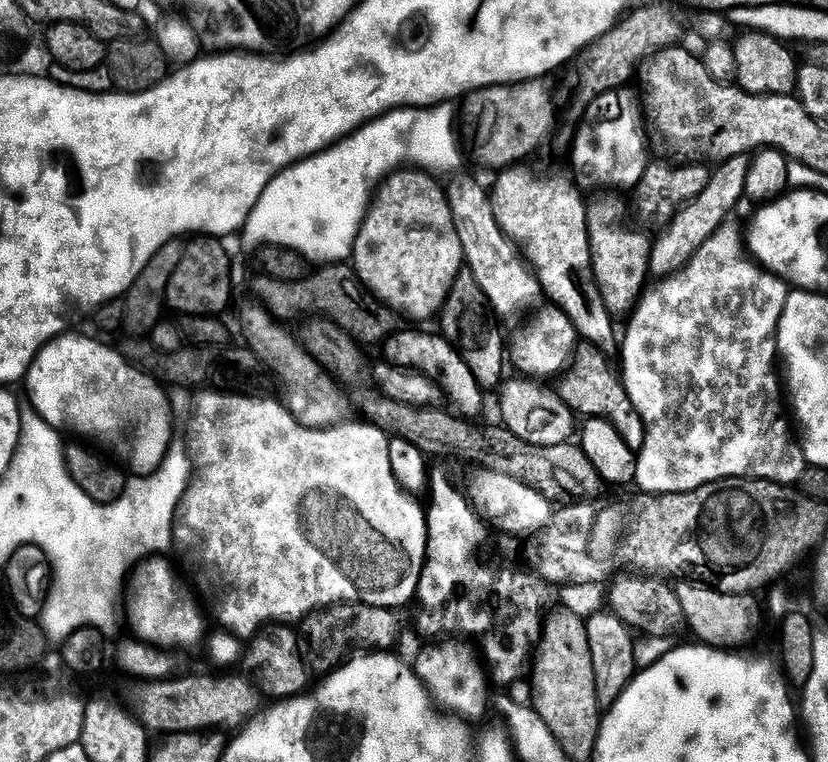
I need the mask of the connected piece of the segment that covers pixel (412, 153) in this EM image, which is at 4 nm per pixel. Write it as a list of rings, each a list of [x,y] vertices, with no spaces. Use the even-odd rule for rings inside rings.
[[[445,102],[431,108],[398,108],[386,112],[337,140],[331,148],[317,152],[315,156],[309,156],[307,160],[301,160],[299,164],[280,172],[269,182],[266,190],[262,190],[262,198],[258,198],[254,210],[248,215],[248,221],[242,229],[245,242],[256,244],[255,246],[289,248],[304,257],[305,261],[317,260],[317,265],[320,266],[347,261],[351,257],[364,215],[368,212],[374,189],[385,176],[407,165],[404,164],[407,160],[412,163],[409,165],[432,174],[456,172],[463,166],[464,156],[460,153],[461,137],[458,135],[458,112],[452,108],[455,107]]]

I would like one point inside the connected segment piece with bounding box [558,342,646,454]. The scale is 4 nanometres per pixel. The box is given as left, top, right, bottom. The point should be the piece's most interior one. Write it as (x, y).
(593, 388)

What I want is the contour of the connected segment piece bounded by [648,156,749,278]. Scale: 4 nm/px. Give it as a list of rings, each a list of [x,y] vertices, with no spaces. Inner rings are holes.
[[[735,156],[723,161],[720,169],[712,172],[710,182],[706,182],[706,190],[695,196],[691,202],[685,204],[671,220],[667,221],[664,233],[652,240],[652,257],[648,263],[651,275],[656,278],[672,276],[680,272],[698,254],[698,250],[708,239],[725,227],[728,215],[739,206],[744,196],[746,186],[746,170],[748,169],[748,156]]]

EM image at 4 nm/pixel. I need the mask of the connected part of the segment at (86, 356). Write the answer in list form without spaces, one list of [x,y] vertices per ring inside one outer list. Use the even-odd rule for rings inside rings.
[[[76,334],[50,341],[28,367],[26,385],[31,408],[50,427],[77,432],[85,436],[80,437],[85,441],[93,440],[88,442],[97,449],[113,452],[129,473],[148,476],[157,472],[174,444],[172,404],[165,385],[140,372],[117,349],[115,352],[88,336],[72,335]]]

